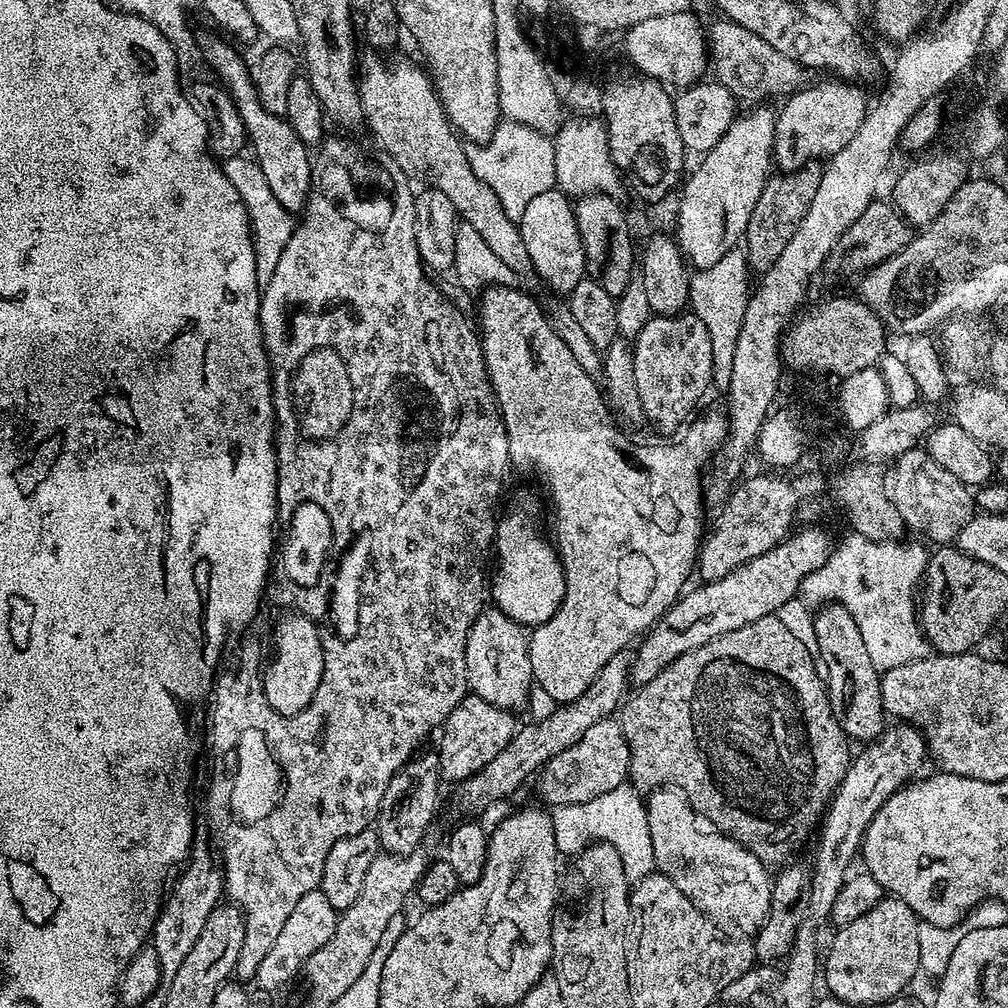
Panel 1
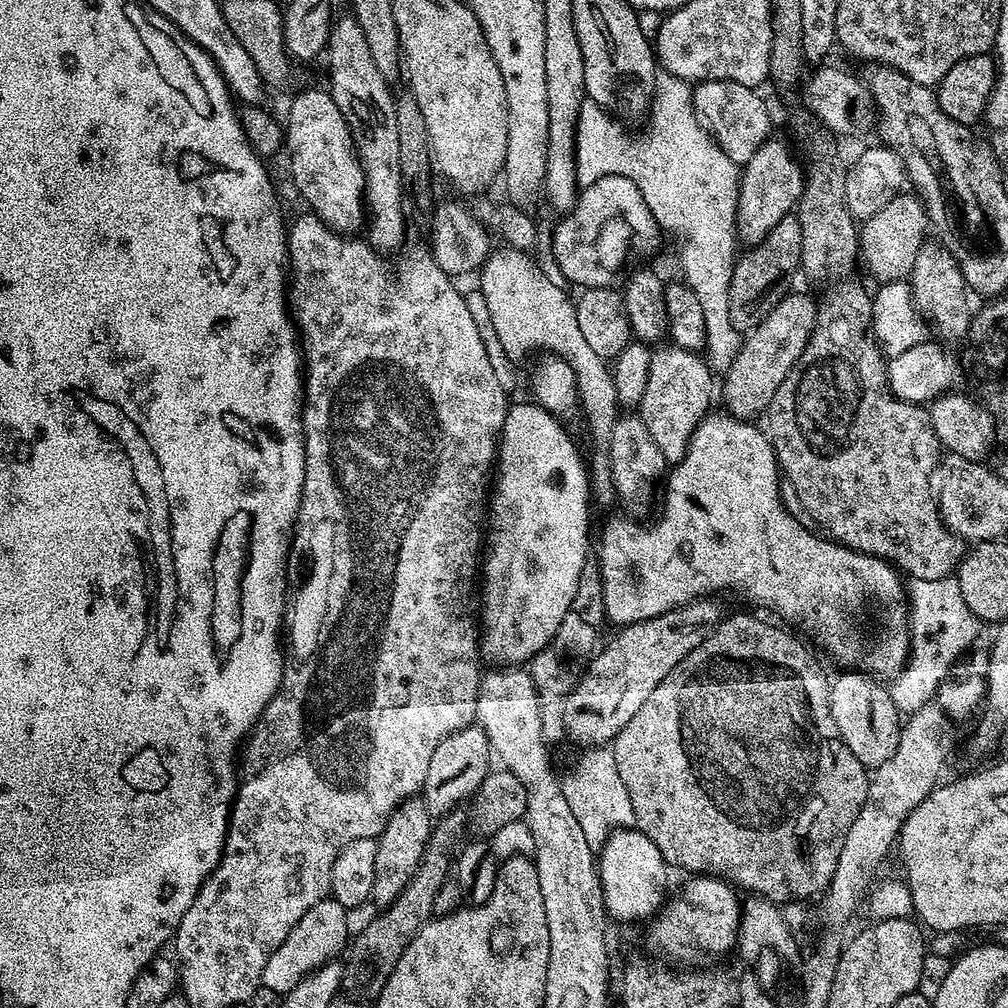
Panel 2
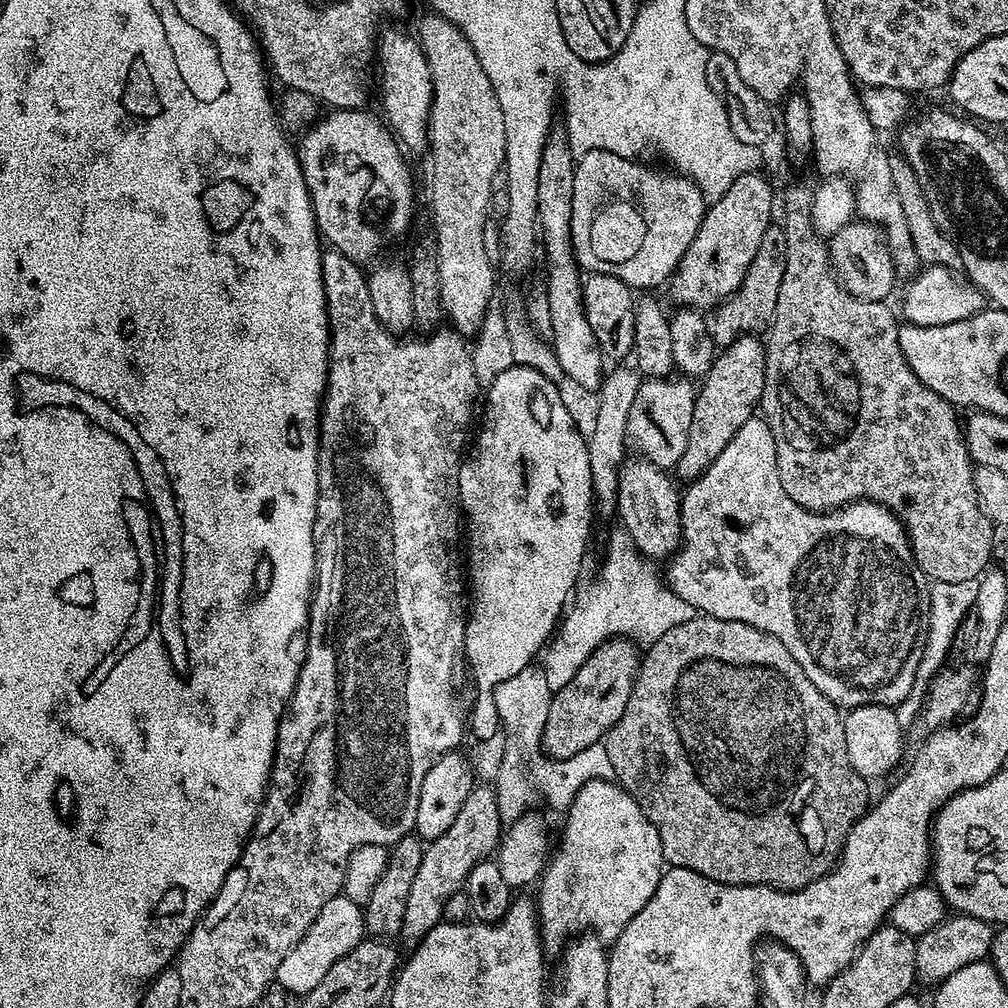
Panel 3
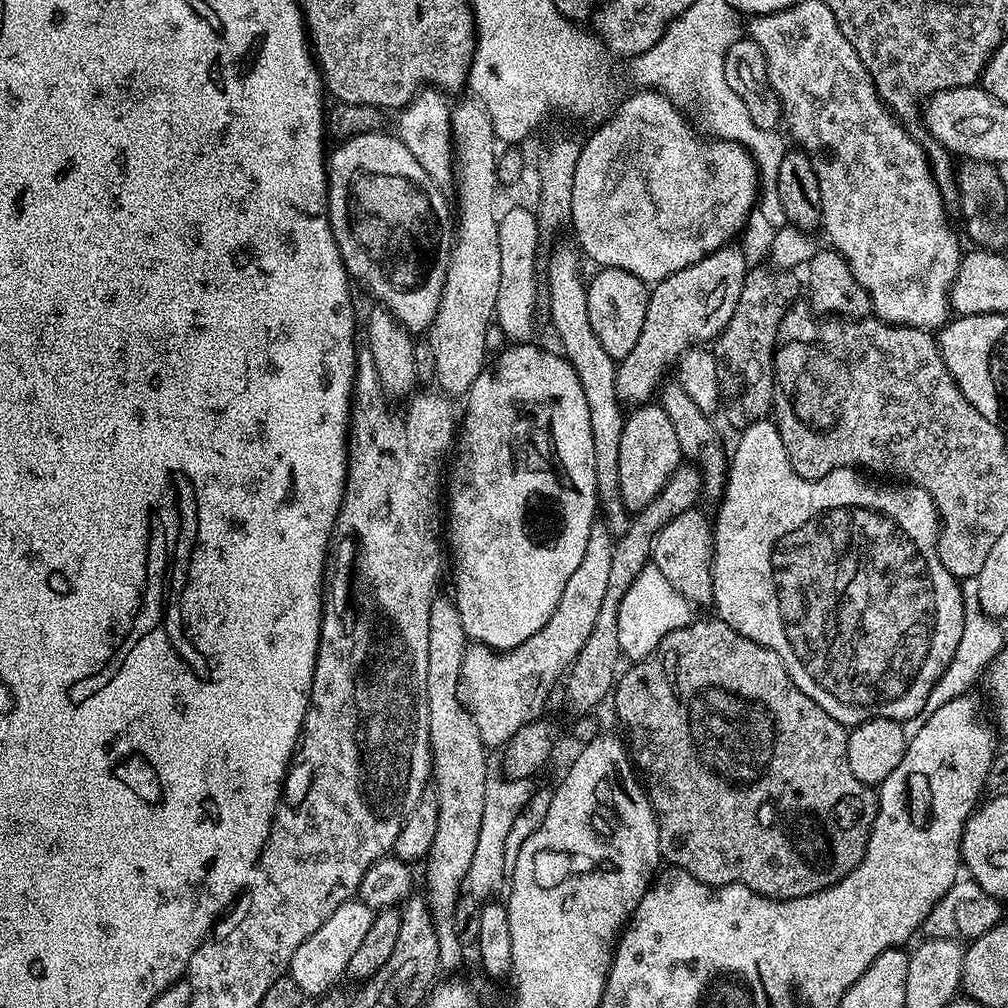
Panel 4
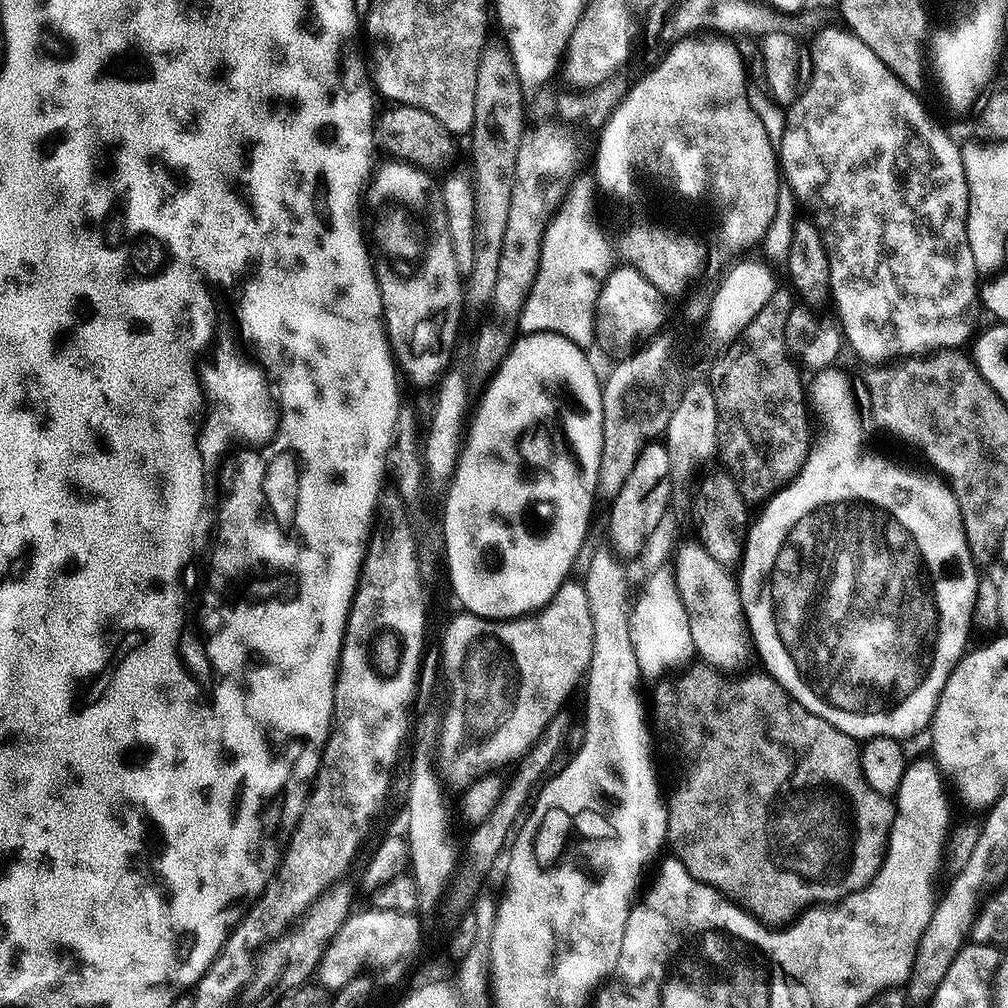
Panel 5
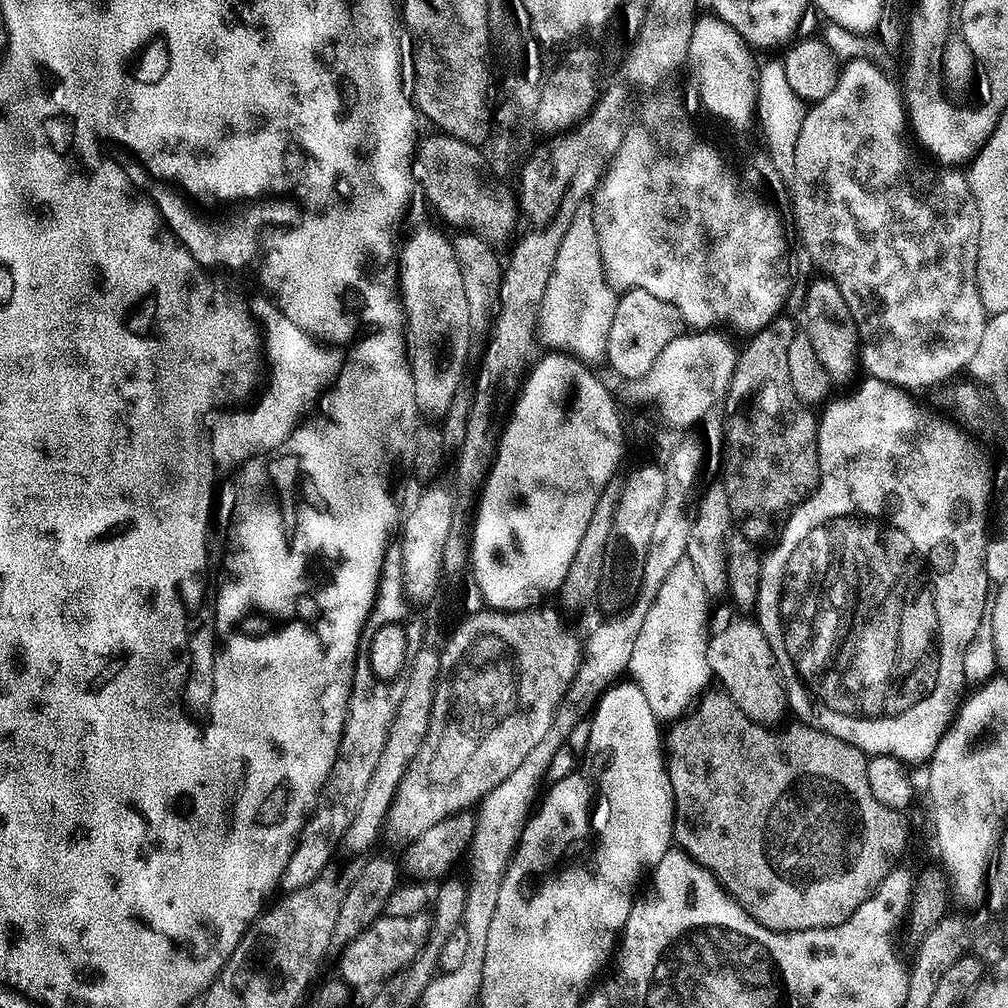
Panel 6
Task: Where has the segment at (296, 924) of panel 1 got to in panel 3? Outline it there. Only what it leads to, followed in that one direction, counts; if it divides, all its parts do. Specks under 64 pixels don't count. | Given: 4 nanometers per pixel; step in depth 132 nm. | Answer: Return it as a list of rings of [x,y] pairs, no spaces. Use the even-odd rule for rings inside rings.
[[[343,894],[330,898],[322,910],[318,910],[318,918],[314,918],[314,926],[306,930],[302,942],[294,946],[282,958],[282,966],[278,966],[275,983],[281,984],[286,990],[290,990],[293,996],[303,998],[304,995],[315,993],[316,988],[330,974],[330,966],[338,962],[338,958],[346,958],[354,946],[365,939],[364,909],[361,905],[350,902],[350,898]]]

